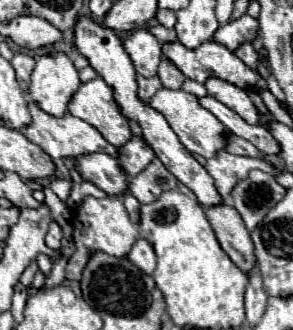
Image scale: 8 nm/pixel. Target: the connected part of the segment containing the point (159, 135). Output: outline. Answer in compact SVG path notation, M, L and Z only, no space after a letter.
M80 16L78 22L76 22L76 28L74 28L74 42L76 42L76 48L82 56L88 58L90 66L104 78L104 82L114 90L114 100L122 112L122 116L126 116L128 120L134 120L140 124L142 128L142 138L150 144L150 148L154 150L156 158L182 182L186 184L194 194L196 198L200 200L200 204L204 206L214 206L214 204L220 204L222 198L214 186L214 180L212 176L204 170L202 164L196 162L196 158L182 146L182 142L178 140L178 136L172 132L172 128L168 126L166 118L154 110L148 102L144 102L140 96L138 96L138 84L136 84L136 72L134 72L134 66L132 66L132 60L130 56L126 54L124 46L122 46L122 40L116 36L114 30L98 24L94 18L88 18L88 16Z

